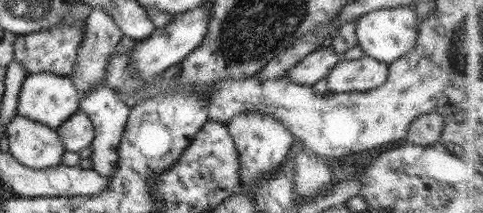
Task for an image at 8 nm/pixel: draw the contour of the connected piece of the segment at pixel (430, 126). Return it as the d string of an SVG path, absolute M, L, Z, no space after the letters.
M426 113L414 118L408 125L404 142L418 147L426 147L439 142L439 136L446 117L436 113Z

